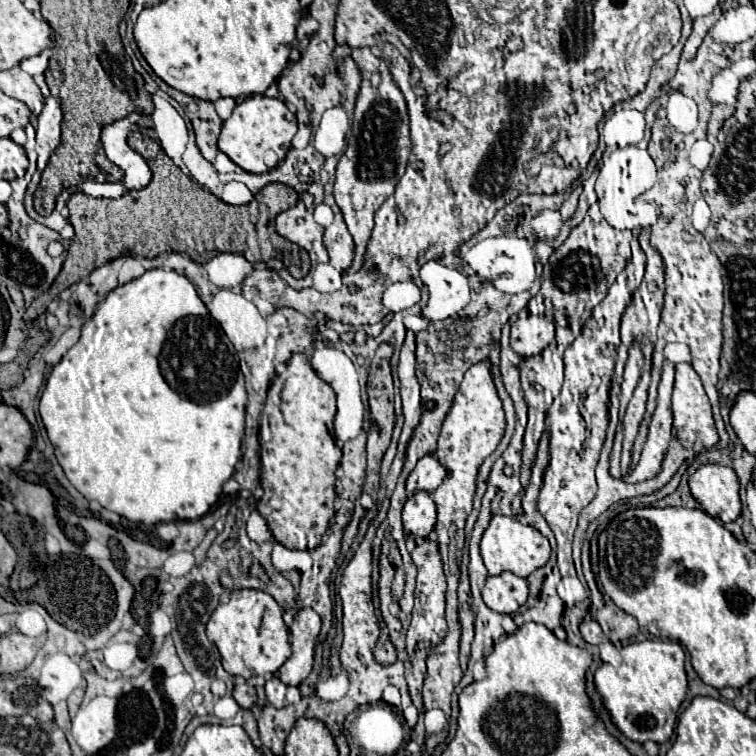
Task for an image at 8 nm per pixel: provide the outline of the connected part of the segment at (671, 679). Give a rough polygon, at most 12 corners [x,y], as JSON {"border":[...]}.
{"border":[[645,640],[595,672],[613,722],[667,742],[687,694],[681,644]]}

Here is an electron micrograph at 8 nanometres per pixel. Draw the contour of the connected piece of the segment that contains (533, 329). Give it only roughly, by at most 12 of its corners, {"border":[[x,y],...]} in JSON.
{"border":[[527,308],[511,324],[511,348],[523,358],[555,340],[554,323]]}

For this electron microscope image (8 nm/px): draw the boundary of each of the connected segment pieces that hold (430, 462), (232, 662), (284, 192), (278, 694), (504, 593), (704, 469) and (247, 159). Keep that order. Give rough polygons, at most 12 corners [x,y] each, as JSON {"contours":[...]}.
{"contours":[[[425,454],[407,478],[407,492],[435,492],[447,470]],[[233,590],[207,624],[231,676],[271,678],[291,656],[283,608]],[[267,184],[257,192],[271,214],[295,206],[299,194],[287,184]],[[279,678],[265,684],[267,700],[275,708],[285,708],[287,686]],[[511,572],[489,576],[485,604],[515,614],[527,602],[527,580]],[[703,464],[689,476],[693,498],[721,522],[741,514],[733,468]],[[257,94],[223,122],[219,150],[263,174],[297,132],[285,102]]]}

